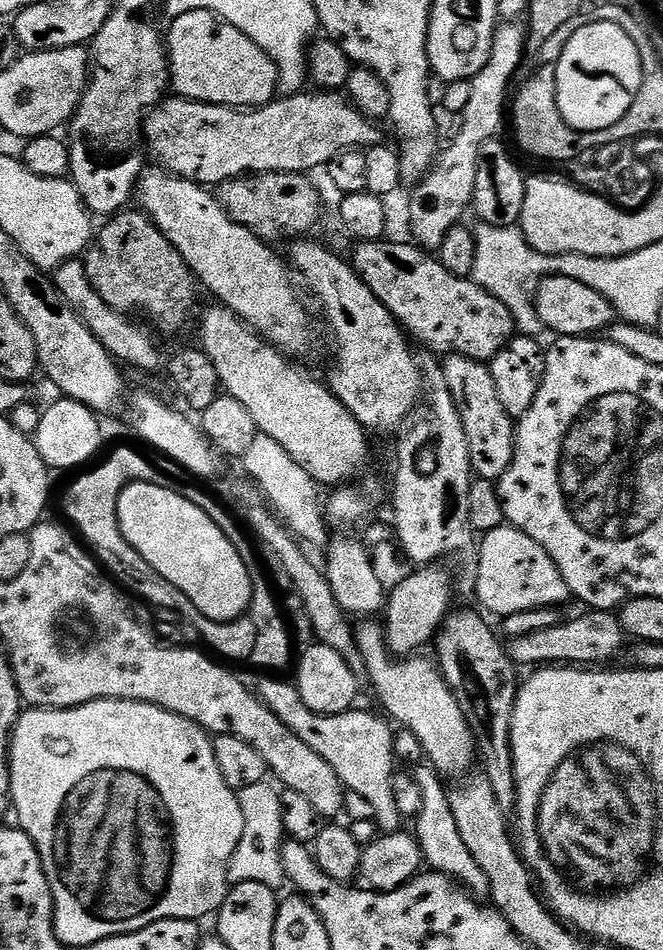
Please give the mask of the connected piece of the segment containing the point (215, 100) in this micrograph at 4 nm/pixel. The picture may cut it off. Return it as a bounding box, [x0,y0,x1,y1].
[166,10,280,110]

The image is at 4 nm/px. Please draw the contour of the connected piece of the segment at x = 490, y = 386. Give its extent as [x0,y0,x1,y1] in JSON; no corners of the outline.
[442,356,516,481]

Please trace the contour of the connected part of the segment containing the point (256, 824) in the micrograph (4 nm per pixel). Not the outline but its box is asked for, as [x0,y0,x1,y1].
[228,782,286,889]

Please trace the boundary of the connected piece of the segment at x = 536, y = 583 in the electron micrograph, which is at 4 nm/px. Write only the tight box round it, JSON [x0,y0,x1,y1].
[475,526,570,618]

